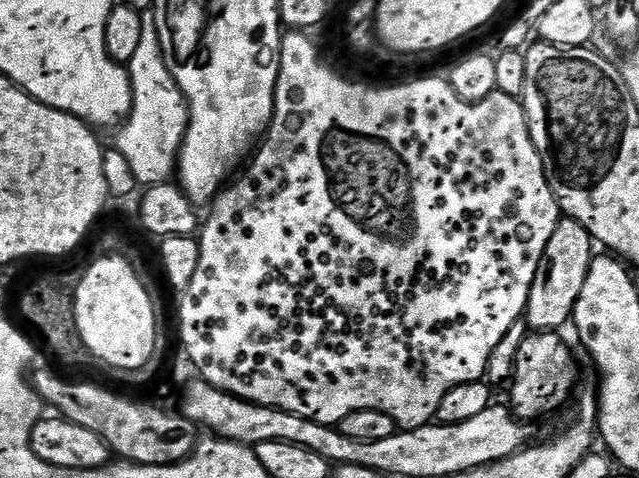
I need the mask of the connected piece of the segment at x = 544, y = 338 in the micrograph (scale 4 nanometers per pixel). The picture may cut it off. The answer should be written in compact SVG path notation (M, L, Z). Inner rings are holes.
M554 331L528 333L513 361L510 384L512 403L510 410L517 419L533 421L556 411L568 399L576 383L576 359L564 344L563 334Z

